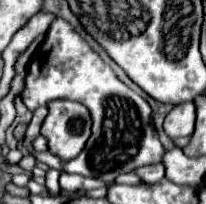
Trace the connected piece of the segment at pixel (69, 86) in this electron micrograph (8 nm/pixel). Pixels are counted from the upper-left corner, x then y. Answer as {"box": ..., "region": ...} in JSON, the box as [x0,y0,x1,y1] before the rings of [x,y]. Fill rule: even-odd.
{"box":[19,17,165,185],"region":[[[57,17],[45,33],[45,41],[31,57],[25,75],[25,87],[19,93],[29,111],[47,105],[53,99],[75,99],[83,103],[93,117],[93,131],[85,149],[65,163],[67,173],[103,179],[107,185],[117,175],[129,173],[141,165],[161,163],[165,153],[151,119],[149,103],[117,79],[113,69],[89,47],[89,43],[73,29],[73,25]]]}

